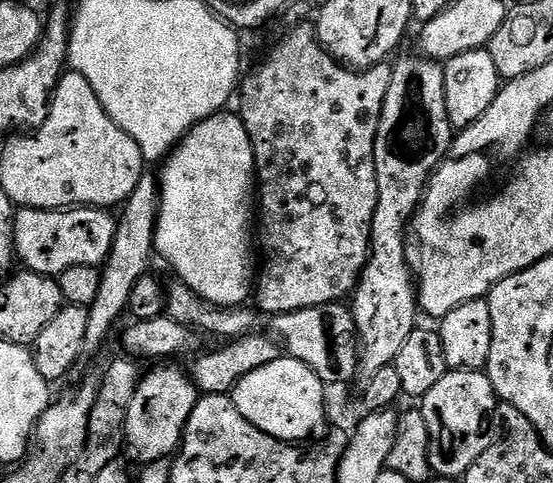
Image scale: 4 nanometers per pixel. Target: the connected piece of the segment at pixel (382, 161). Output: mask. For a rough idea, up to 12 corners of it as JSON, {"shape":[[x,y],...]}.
{"shape":[[394,62],[371,251],[349,308],[364,374],[420,324],[407,233],[451,150],[443,65]]}

